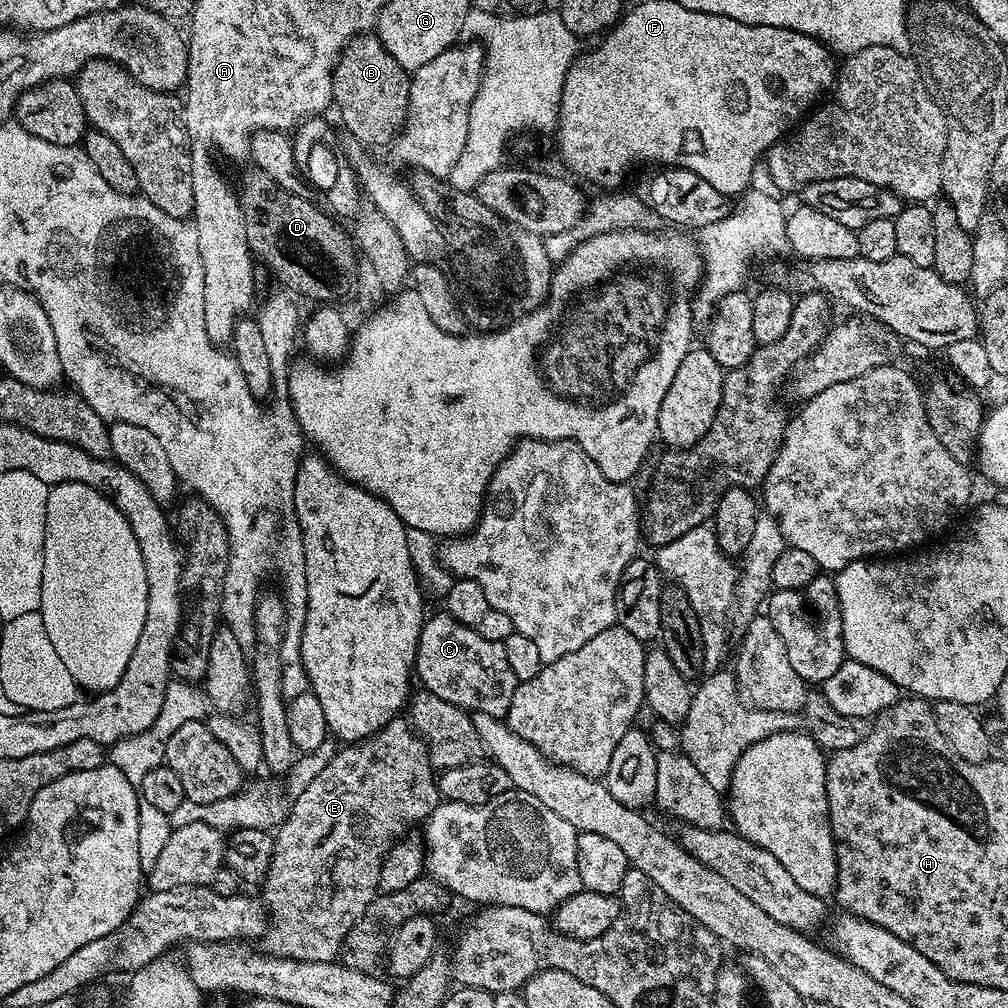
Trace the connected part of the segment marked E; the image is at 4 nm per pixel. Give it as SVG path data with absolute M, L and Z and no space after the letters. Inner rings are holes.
M404 718L391 720L385 728L380 728L374 735L366 737L359 742L348 742L343 745L341 752L336 752L316 772L316 777L301 790L292 804L292 809L283 817L278 831L274 836L274 847L272 849L272 865L267 876L262 881L264 896L262 903L270 913L268 930L262 940L262 948L267 955L279 956L282 960L301 960L302 962L326 962L336 960L341 955L344 947L346 934L360 921L362 914L366 914L366 906L370 906L372 899L378 895L380 888L380 875L384 865L384 857L388 855L396 836L407 824L415 820L424 822L431 812L438 807L442 801L440 789L434 779L434 769L428 757L428 748L419 735L410 727L409 721Z

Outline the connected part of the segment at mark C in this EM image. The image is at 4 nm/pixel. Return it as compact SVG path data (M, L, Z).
M444 610L425 619L418 638L414 676L419 683L420 680L424 683L423 691L438 694L438 698L469 714L481 712L497 718L507 717L518 683L501 641L474 634L470 626L462 626L462 622Z

